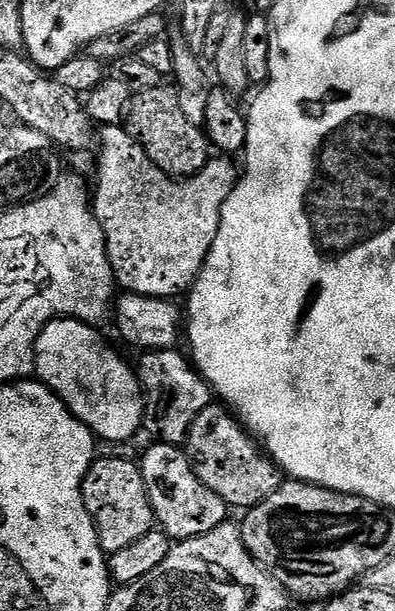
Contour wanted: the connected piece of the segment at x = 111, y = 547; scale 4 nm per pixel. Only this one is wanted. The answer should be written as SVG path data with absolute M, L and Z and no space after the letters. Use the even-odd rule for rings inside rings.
M115 456L96 459L83 479L83 501L95 519L95 529L104 553L112 554L133 546L156 527L155 515L145 490L140 465Z

